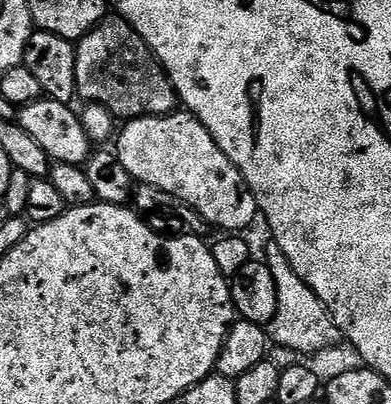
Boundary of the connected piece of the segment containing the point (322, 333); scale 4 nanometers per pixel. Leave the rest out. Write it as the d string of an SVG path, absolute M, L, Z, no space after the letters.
M269 243L263 260L271 267L271 275L275 275L275 291L279 295L275 319L267 326L272 344L312 355L340 342L342 335L335 319L329 314L329 309L321 302L319 295L315 295L315 291L311 291L311 287L307 287L299 275L295 275L295 267L291 267L287 255L283 255L276 243Z

